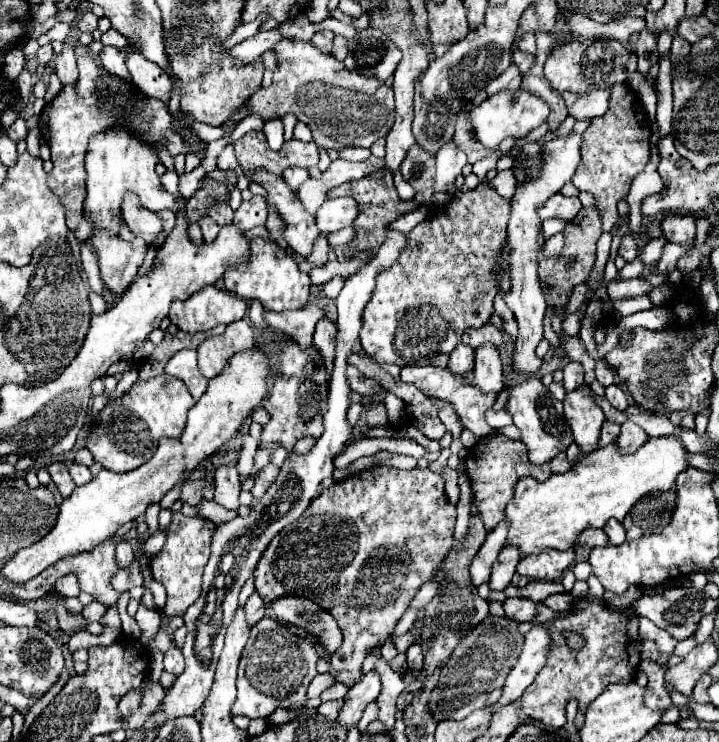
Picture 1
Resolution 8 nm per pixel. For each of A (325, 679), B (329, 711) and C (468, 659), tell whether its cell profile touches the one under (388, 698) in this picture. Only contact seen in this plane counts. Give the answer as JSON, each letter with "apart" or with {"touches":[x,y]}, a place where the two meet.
{"A":"apart","B":"apart","C":"apart"}

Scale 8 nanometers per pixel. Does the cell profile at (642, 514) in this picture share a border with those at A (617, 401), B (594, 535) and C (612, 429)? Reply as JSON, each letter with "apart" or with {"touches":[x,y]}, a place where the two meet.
{"A":"apart","B":"apart","C":"apart"}

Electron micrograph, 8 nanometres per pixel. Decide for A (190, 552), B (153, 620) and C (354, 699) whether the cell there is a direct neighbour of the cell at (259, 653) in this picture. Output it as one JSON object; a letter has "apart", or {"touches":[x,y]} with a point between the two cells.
{"A":"apart","B":"apart","C":"apart"}

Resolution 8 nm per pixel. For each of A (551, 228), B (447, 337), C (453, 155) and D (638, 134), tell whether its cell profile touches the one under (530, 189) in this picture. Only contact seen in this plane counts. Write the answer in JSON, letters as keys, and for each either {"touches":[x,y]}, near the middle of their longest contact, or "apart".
{"A":{"touches":[541,231]},"B":{"touches":[507,222]},"C":"apart","D":{"touches":[579,160]}}

